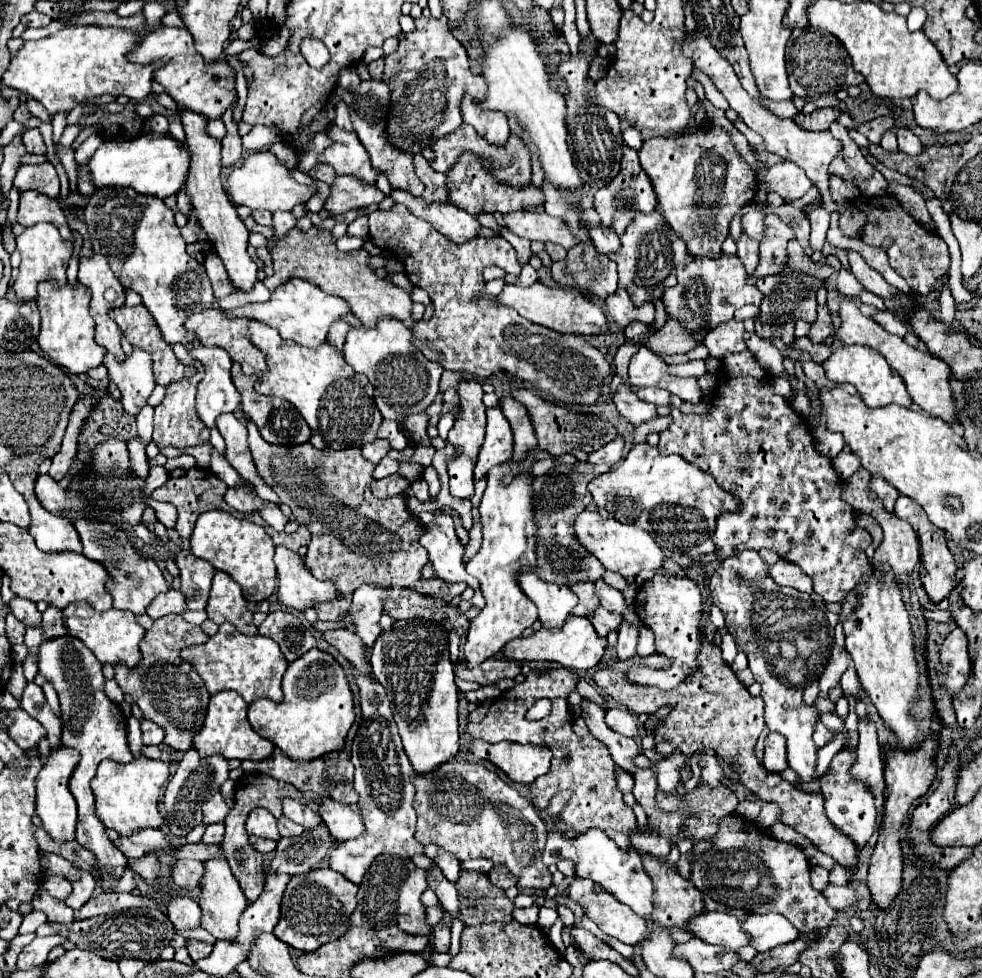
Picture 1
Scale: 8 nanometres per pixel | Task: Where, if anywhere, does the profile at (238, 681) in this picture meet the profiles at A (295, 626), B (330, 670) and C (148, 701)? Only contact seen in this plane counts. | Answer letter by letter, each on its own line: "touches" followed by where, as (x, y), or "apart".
A: touches (277, 643)
B: touches (281, 690)
C: touches (196, 671)

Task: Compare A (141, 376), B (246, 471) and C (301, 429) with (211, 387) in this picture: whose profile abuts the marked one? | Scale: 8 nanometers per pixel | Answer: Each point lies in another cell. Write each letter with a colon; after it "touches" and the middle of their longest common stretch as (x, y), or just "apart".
A: apart
B: touches (223, 414)
C: touches (234, 385)

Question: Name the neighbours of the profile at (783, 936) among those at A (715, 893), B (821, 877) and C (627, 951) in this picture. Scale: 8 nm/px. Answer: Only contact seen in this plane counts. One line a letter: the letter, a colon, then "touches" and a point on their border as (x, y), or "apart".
A: touches (781, 915)
B: apart
C: apart

